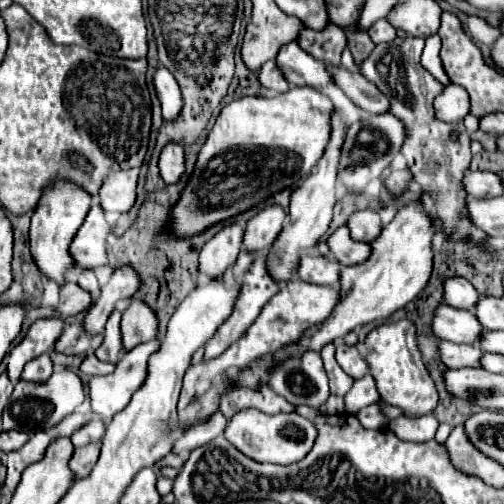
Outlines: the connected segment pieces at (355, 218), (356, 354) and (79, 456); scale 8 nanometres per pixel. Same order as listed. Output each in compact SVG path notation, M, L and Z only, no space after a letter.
M363 209L351 215L351 219L347 221L347 227L351 229L353 239L371 243L371 239L375 239L383 229L383 223L379 213L375 213L373 209Z
M337 341L337 351L335 359L341 365L341 369L351 375L353 379L361 379L367 373L367 363L357 347L349 347L343 341Z
M89 443L85 447L75 449L75 453L69 461L69 469L73 471L73 481L79 481L91 473L93 465L97 463L99 449L101 449L101 443Z

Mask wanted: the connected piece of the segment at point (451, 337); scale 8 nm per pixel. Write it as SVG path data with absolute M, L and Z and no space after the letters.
M439 305L433 317L433 333L439 339L451 343L477 343L483 331L485 329L477 321L473 311L461 311L447 305Z

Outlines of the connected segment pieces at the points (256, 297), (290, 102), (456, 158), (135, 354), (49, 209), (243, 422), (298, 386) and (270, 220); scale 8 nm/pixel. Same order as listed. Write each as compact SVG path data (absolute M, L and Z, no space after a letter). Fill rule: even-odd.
M259 255L253 261L253 265L249 267L249 271L245 273L245 277L243 277L241 295L239 295L239 299L235 303L233 315L207 341L203 361L215 359L215 355L221 355L231 343L235 343L235 339L239 339L239 335L243 335L243 331L247 327L251 327L251 323L257 319L263 305L279 289L281 289L279 283L275 283L271 279L271 275L267 273L267 269L265 269L265 257Z
M293 87L275 97L243 97L225 105L207 135L207 141L199 153L199 165L205 165L215 155L221 155L231 149L259 149L259 147L283 147L299 159L297 181L303 181L309 175L309 169L321 159L329 135L331 135L331 111L333 103L327 95L319 93L313 87Z
M395 37L393 43L379 43L375 51L361 63L363 75L375 83L391 101L391 113L401 119L407 127L407 139L401 147L401 153L407 159L407 165L415 177L415 183L429 191L437 205L437 217L443 229L443 253L453 253L461 247L471 247L477 235L477 227L471 223L467 215L467 191L463 187L463 177L469 171L471 151L469 151L469 135L463 123L441 123L433 117L433 99L443 91L443 85L421 65L423 37L405 39ZM459 131L459 139L451 141L449 133Z
M159 337L147 343L141 343L123 355L123 359L117 363L113 373L91 377L89 379L89 399L91 399L93 413L97 413L103 421L111 421L115 413L123 411L123 407L127 407L127 403L131 401L131 395L143 385L143 379L147 379L147 361L159 347L161 347Z
M57 181L53 187L45 189L37 209L31 217L31 231L29 231L29 245L33 261L39 269L39 273L57 285L65 283L65 275L75 267L75 261L71 259L69 245L83 225L87 211L91 207L91 195L87 195L81 187L67 181Z
M247 409L247 411L239 411L239 415L235 415L235 419L227 421L227 427L225 427L223 435L241 453L245 453L247 457L251 457L259 463L289 465L293 461L303 459L311 451L311 447L315 443L315 437L317 437L317 429L309 419L305 419L297 413L267 415L263 411Z
M315 351L279 363L269 375L269 387L293 405L319 407L329 397L327 375Z
M267 205L263 207L255 217L247 221L243 245L247 251L257 253L261 249L269 249L271 243L277 239L279 231L283 229L287 213L279 205Z

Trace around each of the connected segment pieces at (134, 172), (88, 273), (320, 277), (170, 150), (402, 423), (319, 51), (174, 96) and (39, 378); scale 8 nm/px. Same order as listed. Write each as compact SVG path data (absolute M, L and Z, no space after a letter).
M129 169L129 171L117 171L111 173L101 191L99 191L99 199L101 199L101 207L111 213L125 213L133 207L135 199L137 199L137 181L139 181L139 169Z
M83 269L79 273L79 281L77 281L83 289L91 291L91 295L97 295L99 293L99 281L95 277L95 271L93 269Z
M313 253L313 255L305 255L301 259L299 277L307 283L337 287L339 285L339 269L341 269L341 265L337 259Z
M167 143L159 157L159 171L167 185L177 185L181 175L185 173L185 153L177 143Z
M423 415L419 419L407 419L399 417L389 423L389 429L403 441L429 441L435 437L435 431L439 427L439 421L433 415Z
M331 23L331 27L325 27L325 31L301 31L297 43L315 59L331 63L333 67L341 67L341 53L347 45L347 39L343 29Z
M161 67L155 73L153 85L155 85L157 97L159 97L161 107L163 107L163 119L175 121L183 109L183 97L181 97L177 81L173 79L173 75L165 67Z
M43 353L41 357L37 357L37 359L33 359L31 363L27 363L21 379L23 379L23 381L43 383L43 381L47 381L47 379L51 377L51 373L53 373L53 363L51 363L49 355Z

